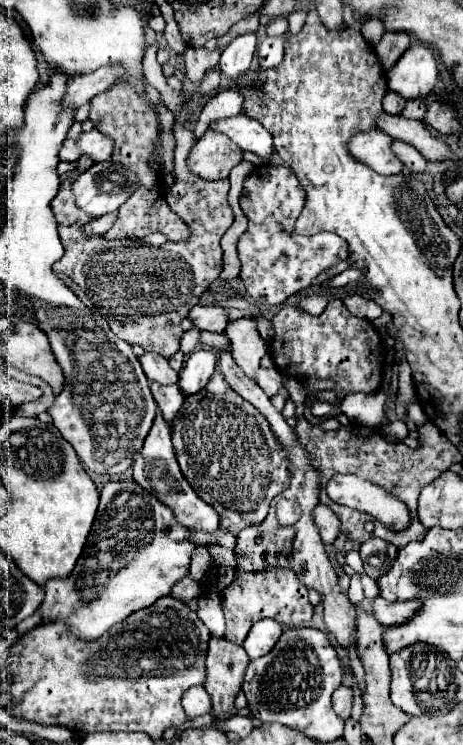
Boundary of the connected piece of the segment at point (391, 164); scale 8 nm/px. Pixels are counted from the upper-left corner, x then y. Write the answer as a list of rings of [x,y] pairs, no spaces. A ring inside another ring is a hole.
[[[381,130],[359,132],[349,140],[349,154],[379,174],[399,174],[403,164],[391,152],[391,138]],[[361,142],[365,142],[361,146]]]

